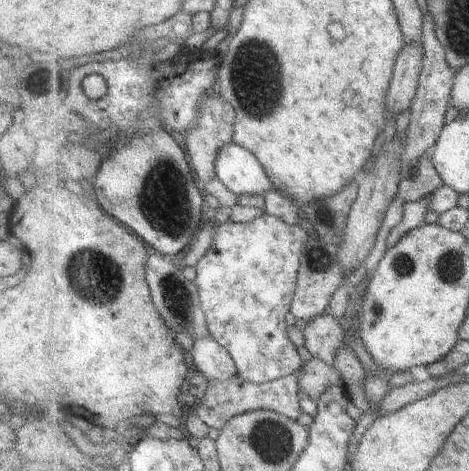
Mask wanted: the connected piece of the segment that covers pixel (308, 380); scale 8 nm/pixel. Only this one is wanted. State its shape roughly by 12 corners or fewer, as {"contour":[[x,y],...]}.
{"contour":[[312,358],[296,375],[303,396],[319,402],[343,384],[341,371]]}

